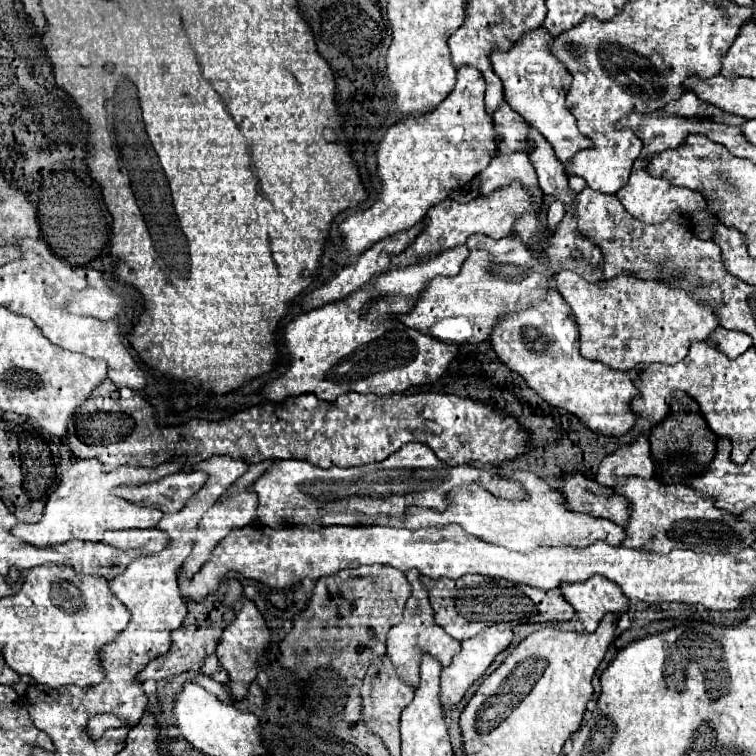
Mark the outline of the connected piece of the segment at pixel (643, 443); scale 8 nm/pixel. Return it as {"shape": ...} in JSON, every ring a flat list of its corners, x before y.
{"shape":[[641,435,631,445,625,445,615,453,607,455,597,469,595,481,603,487,615,487,625,485,629,477,651,479,655,475,655,469,657,465,651,455,647,437]]}

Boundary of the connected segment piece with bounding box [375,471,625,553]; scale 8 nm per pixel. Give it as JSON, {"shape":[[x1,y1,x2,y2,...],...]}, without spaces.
{"shape":[[515,471,513,479,523,483,529,491,529,499,525,501,507,501,489,495,489,491,483,491,477,483,471,483,467,487,455,489,449,499,449,507,443,513,423,509,423,507,409,507,405,519,379,519,377,525,393,525,393,527,407,527,407,529,421,529,421,527,443,527,449,523,461,525,469,535,475,535,487,543,503,545,517,553,529,553,537,549,539,545,569,545,569,547,587,547,595,541,605,541,607,545,619,547,625,539,623,527,591,517,587,513,575,513,565,507,565,497,551,489,543,479,533,475,531,471]]}

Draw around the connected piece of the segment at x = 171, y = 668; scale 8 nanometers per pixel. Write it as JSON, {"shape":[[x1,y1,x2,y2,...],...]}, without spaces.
{"shape":[[223,623,221,627,179,627,171,633,173,637,173,645,171,645,171,651,165,653,163,657,157,657,153,659,143,673,139,673,139,681,147,681,147,679,155,679,155,681,161,681,165,677,175,677,179,673,185,673,185,671,195,671,195,673,205,673,205,675,213,675,217,673,219,669,219,661,217,661,217,655,215,655,215,647,219,643,219,637,221,637,221,631,225,629,227,623]]}

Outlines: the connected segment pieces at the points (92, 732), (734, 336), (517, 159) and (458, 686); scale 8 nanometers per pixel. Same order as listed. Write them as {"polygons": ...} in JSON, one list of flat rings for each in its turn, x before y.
{"polygons":[[[95,715,87,723,87,735,91,739,101,739,103,731,115,729,115,727,123,727,123,725,125,725,125,721,115,717,115,715]],[[717,327,707,339,707,345,713,347,713,343,727,357,739,357,743,351,747,351,753,345,753,339,743,331,729,331,729,329]],[[511,153,511,155,495,155,487,169,479,173,481,181,481,195,489,195,495,189,505,187,511,181,523,183,525,189,535,191,535,201,539,199,539,185,535,169,527,157,527,153]],[[491,625,491,627,487,627,485,631,481,631,477,637,461,641,461,651,453,657,451,665,441,671,441,695,439,695,439,697,441,697,443,709,455,707,455,705,463,699,465,691,467,691,467,689,485,673,485,669,493,663,495,655,501,653,503,649,507,649,511,641,513,641,513,629,499,629,499,625]]]}

